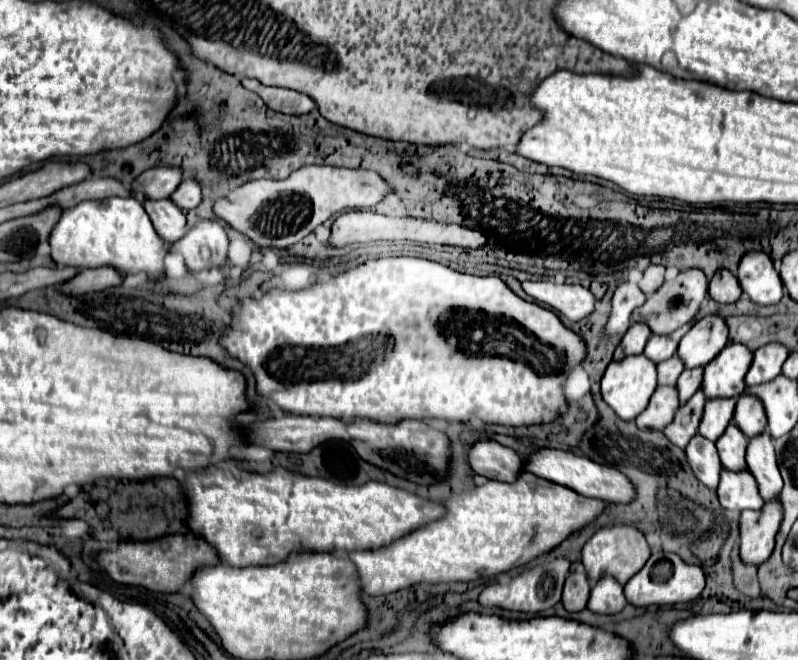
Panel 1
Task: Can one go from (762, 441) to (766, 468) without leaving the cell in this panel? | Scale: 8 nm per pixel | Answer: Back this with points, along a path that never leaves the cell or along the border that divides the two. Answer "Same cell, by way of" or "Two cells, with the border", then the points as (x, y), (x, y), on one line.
Same cell, by way of (759, 461)

